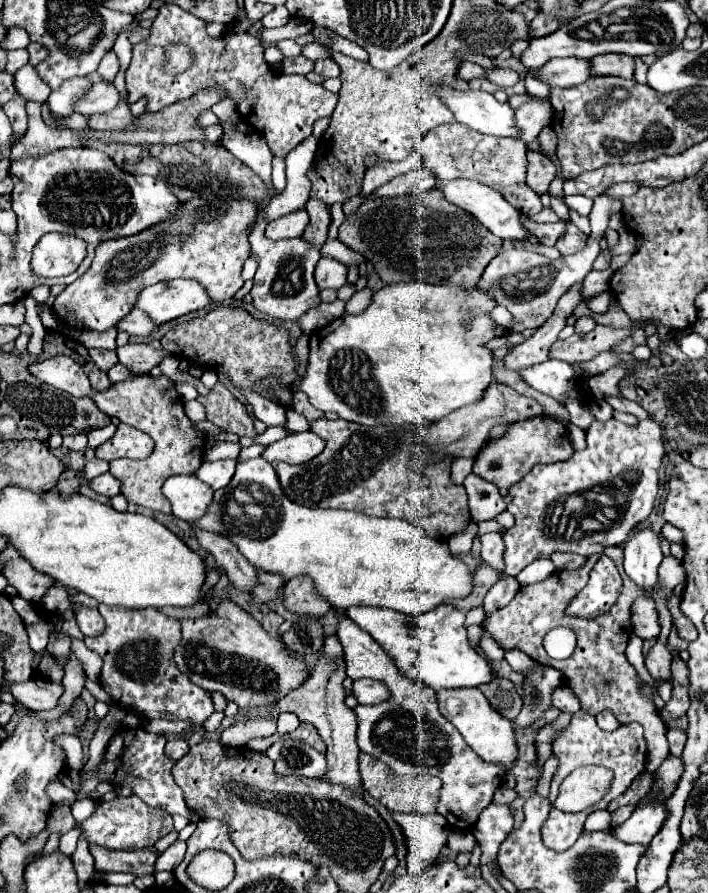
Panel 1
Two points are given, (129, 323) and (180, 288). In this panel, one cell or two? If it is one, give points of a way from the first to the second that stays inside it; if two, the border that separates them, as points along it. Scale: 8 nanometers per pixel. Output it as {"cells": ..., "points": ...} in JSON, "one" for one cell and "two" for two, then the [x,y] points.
{"cells":"two","points":[[135,307],[140,308],[141,311],[144,311],[146,314],[148,314],[148,316],[152,319],[152,322],[159,326]]}

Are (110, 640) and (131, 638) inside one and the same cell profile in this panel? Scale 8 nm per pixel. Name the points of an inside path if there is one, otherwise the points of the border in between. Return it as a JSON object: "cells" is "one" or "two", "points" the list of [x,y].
{"cells":"one","points":[[120,639]]}

